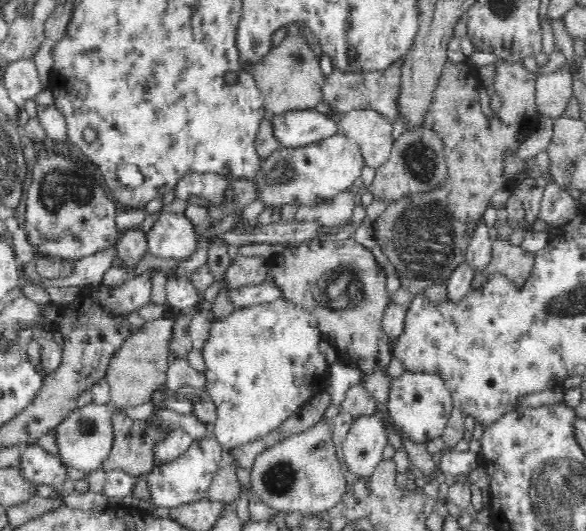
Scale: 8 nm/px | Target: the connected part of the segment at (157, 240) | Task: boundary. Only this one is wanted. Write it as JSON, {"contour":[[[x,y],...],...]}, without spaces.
{"contour":[[[161,213],[146,234],[148,251],[156,257],[187,261],[197,251],[196,225],[183,213]]]}

